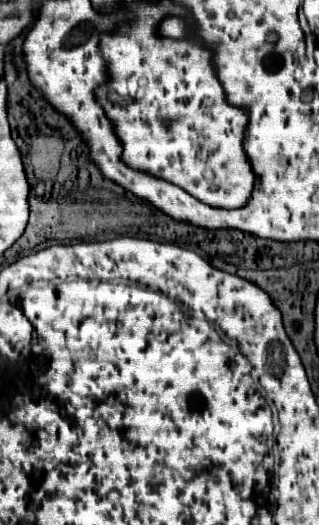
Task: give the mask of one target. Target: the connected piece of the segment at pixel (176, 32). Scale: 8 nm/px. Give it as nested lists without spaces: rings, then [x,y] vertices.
[[[169,17],[161,23],[161,33],[165,37],[183,37],[185,35],[185,25],[181,23],[179,17]]]

